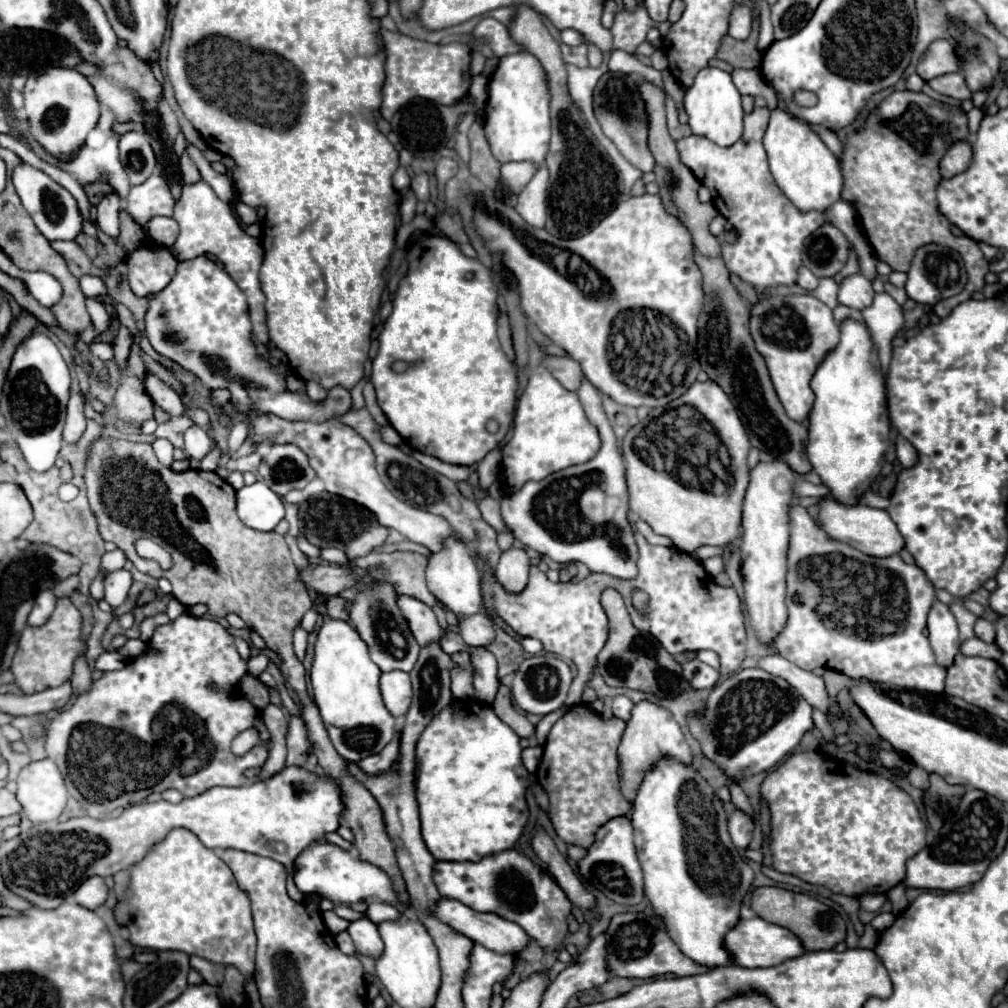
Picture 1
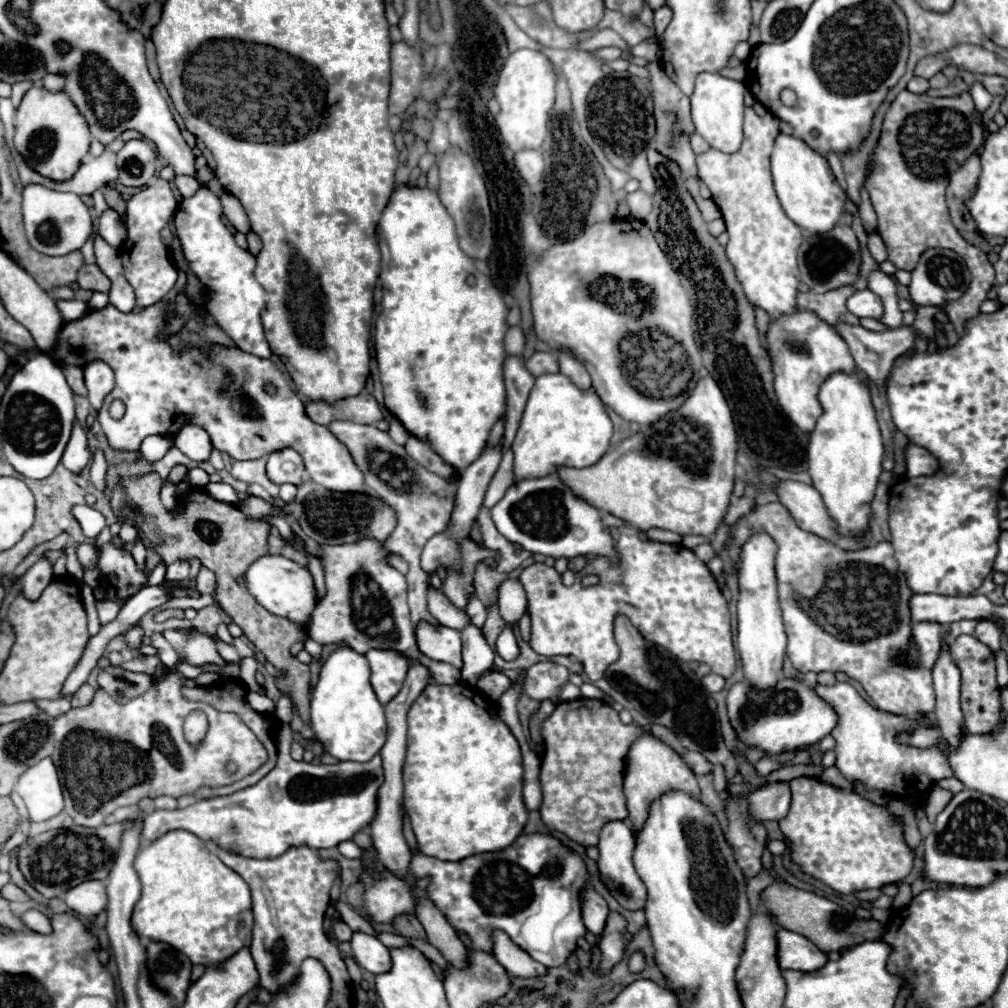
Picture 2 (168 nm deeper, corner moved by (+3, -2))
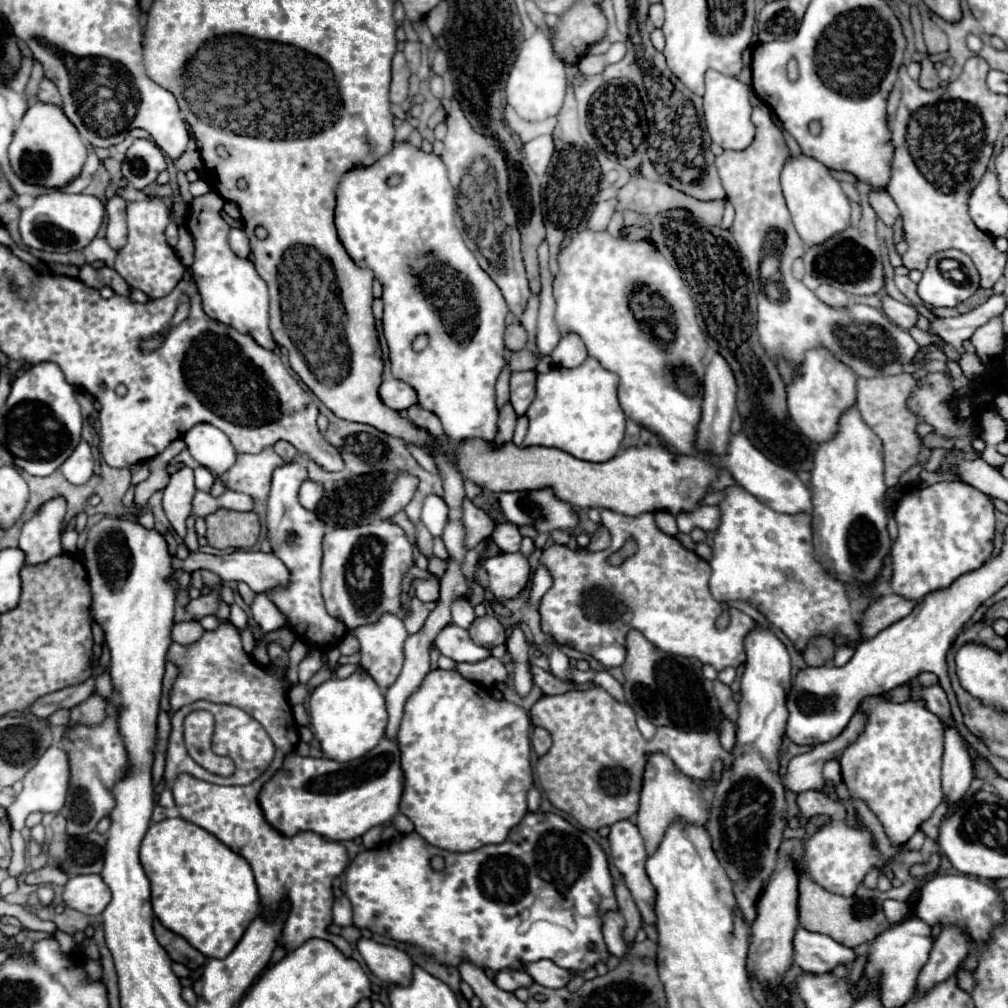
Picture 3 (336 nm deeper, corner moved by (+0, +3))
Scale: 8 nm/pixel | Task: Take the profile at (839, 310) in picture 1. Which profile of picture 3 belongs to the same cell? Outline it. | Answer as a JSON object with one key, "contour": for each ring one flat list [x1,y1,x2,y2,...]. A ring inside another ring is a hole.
{"contour":[[917,326,912,327,909,332,920,347,924,347,933,343,938,343,938,336,930,335,919,329]]}

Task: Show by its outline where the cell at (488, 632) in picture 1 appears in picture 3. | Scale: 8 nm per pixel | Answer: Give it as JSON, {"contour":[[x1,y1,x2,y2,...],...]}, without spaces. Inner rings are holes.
{"contour":[[430,575,428,579,414,579,412,583,416,587,416,597,424,603,438,601,438,591,440,591,440,579,436,575]]}

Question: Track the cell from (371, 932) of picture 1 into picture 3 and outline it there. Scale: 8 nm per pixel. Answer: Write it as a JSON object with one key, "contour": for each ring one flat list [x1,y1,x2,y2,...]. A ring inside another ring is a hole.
{"contour":[[360,939,358,951,366,961,368,969,384,983,408,985,412,981,412,959,394,945,382,945,374,939]]}

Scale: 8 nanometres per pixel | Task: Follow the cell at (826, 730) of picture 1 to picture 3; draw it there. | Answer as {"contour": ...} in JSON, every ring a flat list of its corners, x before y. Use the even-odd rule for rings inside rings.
{"contour":[[830,759,824,765,824,779,830,781,830,783,840,783,842,781,842,777,840,777,840,763,836,759]]}

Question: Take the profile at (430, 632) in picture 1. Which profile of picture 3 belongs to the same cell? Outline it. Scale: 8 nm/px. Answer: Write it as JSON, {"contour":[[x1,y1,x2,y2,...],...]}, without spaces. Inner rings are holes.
{"contour":[[450,623,448,627,444,627,438,633,434,645,436,645,436,649,442,655,454,659,456,663,460,663,460,661,476,663,476,661,482,661,482,659,486,659,486,657,492,655,490,649,484,649,484,647,476,645,470,639,468,631,462,629,462,627,458,627,458,625,454,625,454,623]]}

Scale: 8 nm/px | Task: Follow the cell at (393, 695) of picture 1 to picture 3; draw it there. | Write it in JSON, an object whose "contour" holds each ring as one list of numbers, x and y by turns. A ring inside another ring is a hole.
{"contour":[[382,615,378,623,364,625,354,629,356,639,360,641,360,667,366,669,366,673,378,683,380,689,388,689,400,675,402,663,404,663,404,643,408,639,406,627,400,617,394,615]]}

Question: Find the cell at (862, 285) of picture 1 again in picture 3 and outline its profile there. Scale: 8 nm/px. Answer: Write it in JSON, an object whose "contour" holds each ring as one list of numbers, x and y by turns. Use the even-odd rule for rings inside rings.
{"contour":[[882,295,880,297,880,303,882,303,882,311,888,319,892,319,896,325,900,325,902,329,910,329,914,323,916,323,916,309,914,307,908,307,904,303,898,303,894,301,890,295]]}

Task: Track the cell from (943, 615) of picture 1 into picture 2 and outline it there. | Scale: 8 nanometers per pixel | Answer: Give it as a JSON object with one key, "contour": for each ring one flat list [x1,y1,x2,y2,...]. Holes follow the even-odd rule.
{"contour":[[943,646,943,652,933,668,933,680,935,680,935,694,937,694,937,706,933,712,935,724,939,726,941,740,947,744,949,750,955,750,961,744,965,720,959,706,959,668,955,668,955,662,951,660,949,648]]}

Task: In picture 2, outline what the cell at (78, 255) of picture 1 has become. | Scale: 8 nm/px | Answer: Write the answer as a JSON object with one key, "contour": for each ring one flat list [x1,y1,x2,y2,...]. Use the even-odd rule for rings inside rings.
{"contour":[[83,266,79,270,79,278,77,278,77,284,85,290,99,290,99,292,109,292,111,288,111,280,99,270,99,266]]}

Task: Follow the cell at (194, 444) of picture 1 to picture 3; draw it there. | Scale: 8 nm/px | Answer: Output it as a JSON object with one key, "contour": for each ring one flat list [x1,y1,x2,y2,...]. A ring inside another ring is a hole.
{"contour":[[198,423,182,437,190,455,216,475,228,471,236,461,236,451,230,439,210,423]]}

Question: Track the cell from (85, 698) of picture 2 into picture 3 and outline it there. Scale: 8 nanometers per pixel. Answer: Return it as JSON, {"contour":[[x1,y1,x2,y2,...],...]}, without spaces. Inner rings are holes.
{"contour":[[92,693,84,703,72,709,72,723,84,723,84,725,100,723,106,717,106,703,108,701,104,697]]}

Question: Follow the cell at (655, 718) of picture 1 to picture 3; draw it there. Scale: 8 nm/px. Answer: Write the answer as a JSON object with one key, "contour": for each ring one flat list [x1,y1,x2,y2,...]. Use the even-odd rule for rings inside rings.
{"contour":[[650,753,646,757,646,767,644,767,644,781,642,781,642,791,640,791,640,807,638,807,638,829,640,835,646,843,646,853,654,853,664,831,670,827,670,823,682,817,686,821,704,825,706,817,708,817,708,805,704,801,702,789,700,785,690,779,688,775,684,775,682,771,678,771,678,767,674,765,674,761,668,755,662,753]]}

